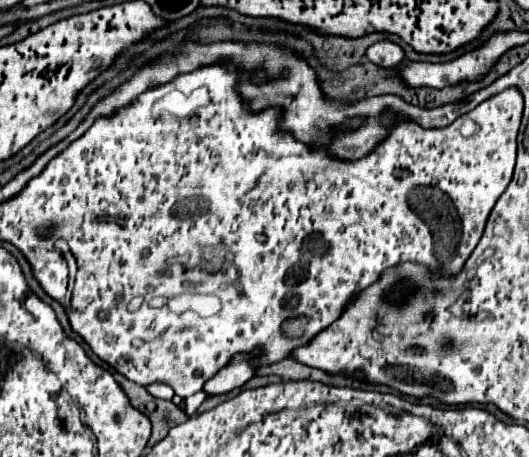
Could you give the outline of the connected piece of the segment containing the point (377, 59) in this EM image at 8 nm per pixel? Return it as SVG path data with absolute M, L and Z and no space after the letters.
M380 40L376 44L372 44L368 50L366 50L366 58L378 66L396 66L398 62L402 62L404 58L404 52L398 44L390 42L390 40Z

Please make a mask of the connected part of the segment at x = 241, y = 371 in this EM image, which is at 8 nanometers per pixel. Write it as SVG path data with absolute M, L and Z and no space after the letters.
M240 354L236 356L228 368L222 368L212 380L208 380L204 384L204 390L210 394L210 396L216 396L216 394L226 394L238 386L242 386L244 382L248 382L250 378L254 376L254 368L250 368L248 364L248 356L246 354Z

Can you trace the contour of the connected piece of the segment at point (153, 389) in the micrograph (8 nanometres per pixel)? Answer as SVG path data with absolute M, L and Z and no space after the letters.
M156 383L147 386L146 389L154 398L162 399L162 400L171 400L174 396L174 391L172 388L166 384Z

